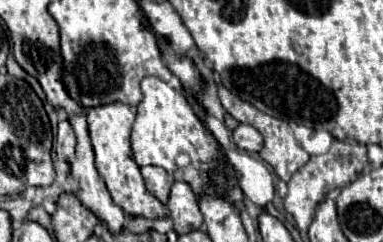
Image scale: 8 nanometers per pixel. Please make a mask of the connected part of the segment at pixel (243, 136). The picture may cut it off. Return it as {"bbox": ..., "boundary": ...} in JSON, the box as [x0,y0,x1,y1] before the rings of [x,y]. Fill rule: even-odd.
{"bbox":[233,125,263,153],"boundary":[[[237,125],[237,129],[233,131],[233,139],[235,139],[235,145],[243,151],[251,151],[251,153],[257,153],[263,145],[261,141],[261,133],[257,129],[253,129],[251,125]]]}

